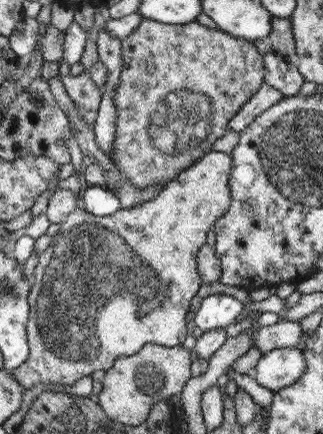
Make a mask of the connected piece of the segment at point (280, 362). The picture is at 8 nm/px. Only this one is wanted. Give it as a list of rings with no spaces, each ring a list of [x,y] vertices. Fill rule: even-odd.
[[[283,346],[271,352],[265,352],[257,366],[253,368],[251,376],[257,384],[265,386],[267,390],[281,390],[295,384],[307,368],[303,350],[297,346]]]

